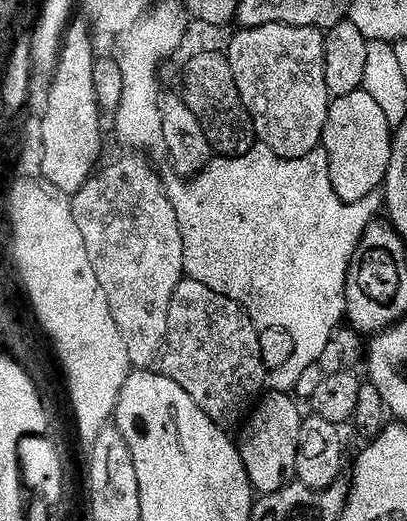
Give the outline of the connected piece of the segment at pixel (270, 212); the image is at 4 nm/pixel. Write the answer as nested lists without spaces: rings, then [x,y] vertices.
[[[255,146],[250,152],[241,156],[218,156],[211,159],[210,164],[203,172],[189,177],[189,179],[173,179],[167,179],[164,187],[172,202],[172,210],[176,210],[176,222],[180,222],[180,238],[184,240],[184,258],[186,259],[185,275],[196,282],[204,282],[204,286],[208,286],[208,290],[216,290],[216,294],[224,294],[241,304],[243,310],[250,315],[252,322],[257,324],[259,329],[280,326],[280,330],[288,330],[288,334],[292,334],[294,339],[292,358],[288,358],[288,362],[284,362],[284,366],[273,369],[272,372],[273,383],[274,380],[278,383],[275,384],[277,391],[289,393],[293,389],[294,383],[300,378],[300,374],[304,374],[304,370],[308,370],[308,366],[318,362],[320,354],[324,354],[324,346],[328,346],[328,342],[333,340],[335,332],[343,323],[346,316],[346,279],[350,269],[350,260],[366,232],[366,227],[375,223],[377,216],[374,215],[383,211],[384,201],[381,195],[375,194],[351,204],[342,200],[332,184],[328,154],[326,149],[321,146],[313,148],[311,152],[300,158],[291,160],[276,155],[265,146]]]

